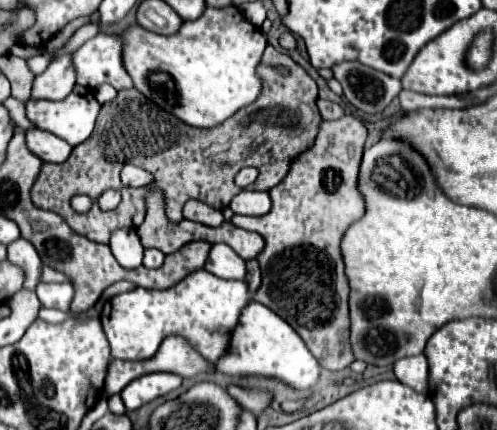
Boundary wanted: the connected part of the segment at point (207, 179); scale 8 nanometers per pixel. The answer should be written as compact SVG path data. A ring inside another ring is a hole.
M266 46L258 66L258 78L262 78L262 94L250 106L238 110L234 118L228 118L228 122L210 130L196 130L156 106L140 106L134 114L134 100L146 102L146 98L136 88L120 90L112 102L102 104L94 134L86 142L78 144L64 164L42 164L42 170L30 190L34 206L52 210L64 220L68 216L68 226L74 232L106 244L116 228L138 228L144 222L146 194L144 190L128 190L122 186L120 170L124 164L134 164L154 174L156 188L164 194L164 208L172 222L180 222L184 218L182 206L188 198L198 198L216 210L224 210L240 192L234 184L234 176L244 166L256 166L260 172L248 190L270 190L282 182L294 156L312 146L322 120L316 108L316 82L288 54ZM278 64L284 64L290 74L278 74L274 68ZM108 188L122 190L120 206L110 212L94 210L94 202ZM76 194L90 196L92 208L86 214L78 214L70 206L70 200Z

